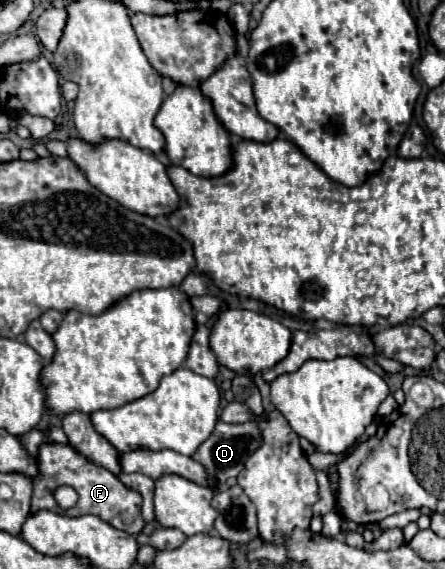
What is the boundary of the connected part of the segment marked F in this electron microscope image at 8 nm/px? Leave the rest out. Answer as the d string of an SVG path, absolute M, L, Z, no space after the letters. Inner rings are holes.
M45 444L39 448L37 460L41 462L41 478L33 484L33 502L31 502L31 512L33 510L51 510L67 516L83 516L83 514L93 514L111 524L117 530L125 530L127 534L139 534L145 528L145 520L141 516L141 494L133 488L127 488L115 474L105 470L103 466L93 464L87 460L83 454L79 454L75 448L67 444ZM59 486L71 486L77 490L79 500L73 508L61 510L53 498L53 492Z

